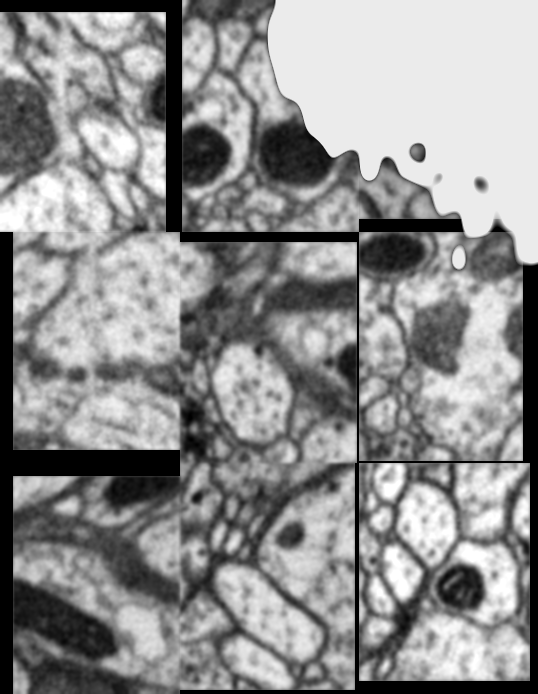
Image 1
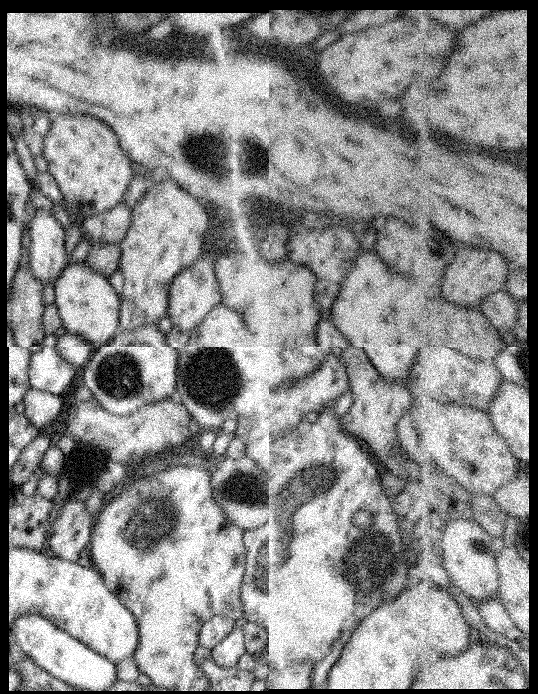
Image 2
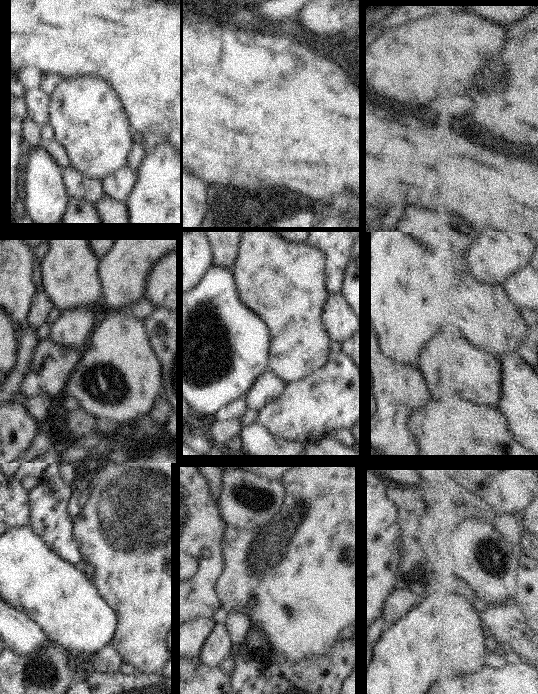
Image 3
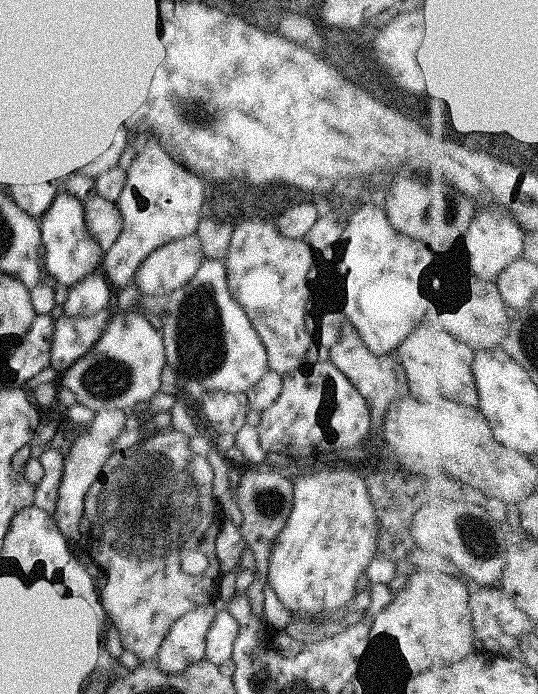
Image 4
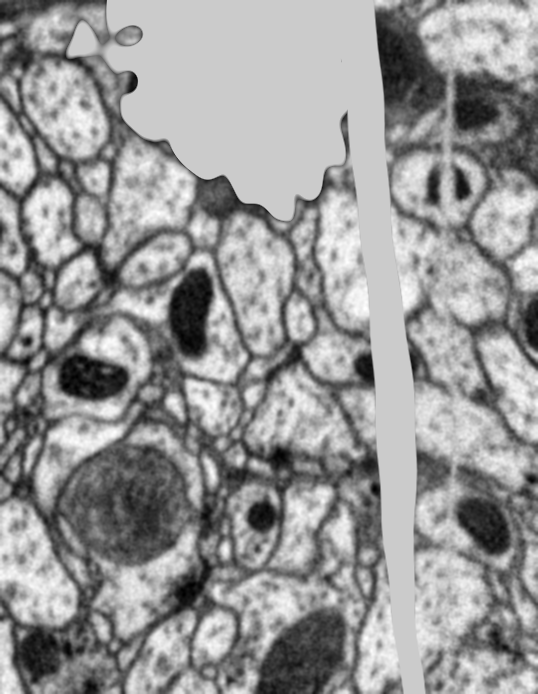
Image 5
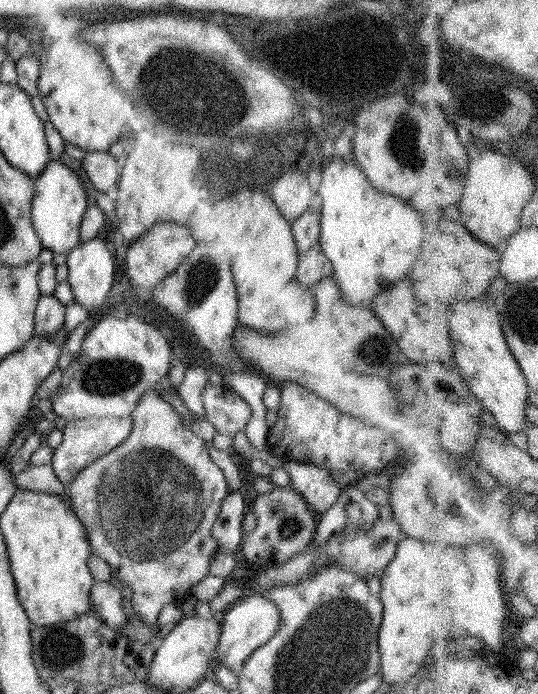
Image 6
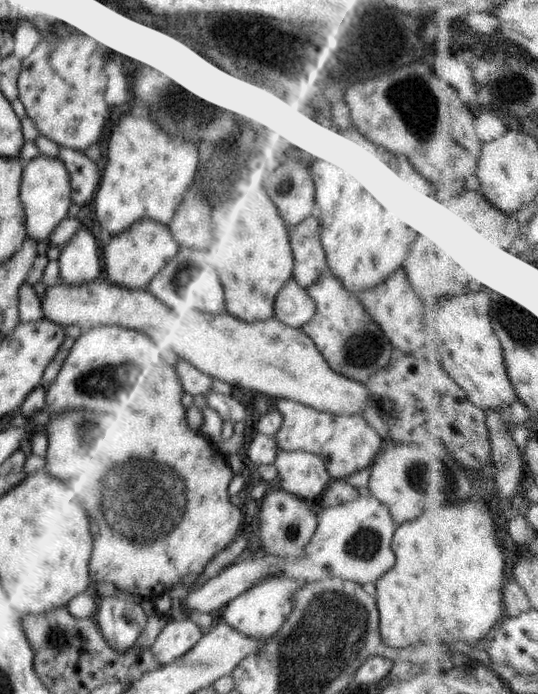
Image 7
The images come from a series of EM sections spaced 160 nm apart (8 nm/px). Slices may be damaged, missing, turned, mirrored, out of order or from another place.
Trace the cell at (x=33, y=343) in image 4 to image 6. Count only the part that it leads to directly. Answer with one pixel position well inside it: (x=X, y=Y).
(x=49, y=320)

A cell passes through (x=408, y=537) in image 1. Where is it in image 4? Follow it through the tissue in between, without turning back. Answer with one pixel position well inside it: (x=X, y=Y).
(x=71, y=253)

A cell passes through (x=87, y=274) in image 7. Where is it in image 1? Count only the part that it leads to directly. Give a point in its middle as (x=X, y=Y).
(x=406, y=577)

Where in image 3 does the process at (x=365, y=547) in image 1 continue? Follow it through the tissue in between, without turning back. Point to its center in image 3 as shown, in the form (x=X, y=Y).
(x=9, y=270)

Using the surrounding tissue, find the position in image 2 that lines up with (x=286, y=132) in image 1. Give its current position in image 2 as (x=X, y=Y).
(x=273, y=351)

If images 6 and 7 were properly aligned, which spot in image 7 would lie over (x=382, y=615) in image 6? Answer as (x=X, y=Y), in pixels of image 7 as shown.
(x=379, y=609)

